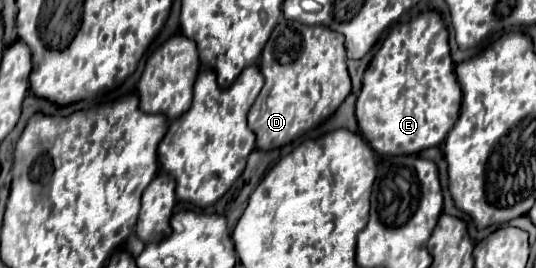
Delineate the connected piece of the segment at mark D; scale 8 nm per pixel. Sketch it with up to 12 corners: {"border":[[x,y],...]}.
{"border":[[280,19],[248,113],[276,149],[350,93],[344,35]]}

